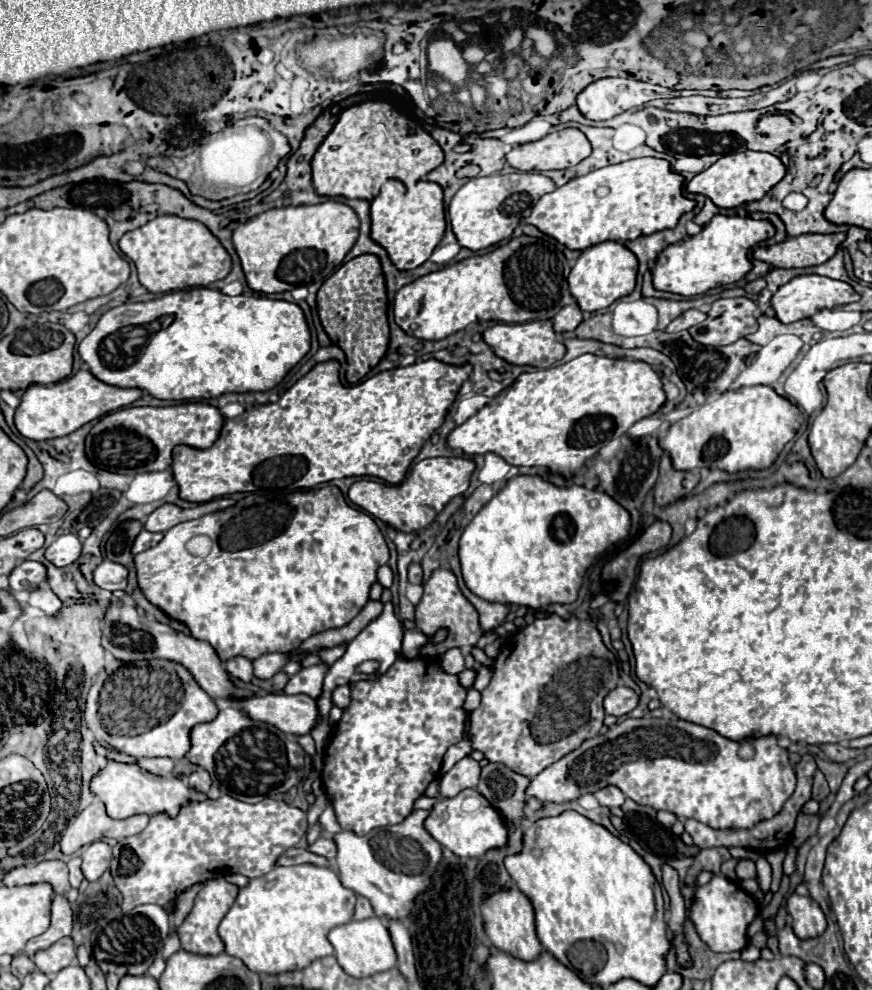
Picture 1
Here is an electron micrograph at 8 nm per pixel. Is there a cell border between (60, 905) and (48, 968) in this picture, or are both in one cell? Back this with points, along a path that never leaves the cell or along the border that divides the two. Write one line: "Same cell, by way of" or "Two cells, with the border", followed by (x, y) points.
Two cells, with the border (32, 957), (34, 957), (38, 950), (49, 948), (54, 942), (58, 942), (58, 940), (66, 936), (71, 936)

